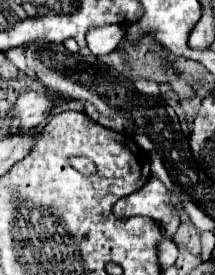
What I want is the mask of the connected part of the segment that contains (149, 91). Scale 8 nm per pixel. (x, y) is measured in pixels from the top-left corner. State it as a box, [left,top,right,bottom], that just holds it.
[136,79,160,95]

